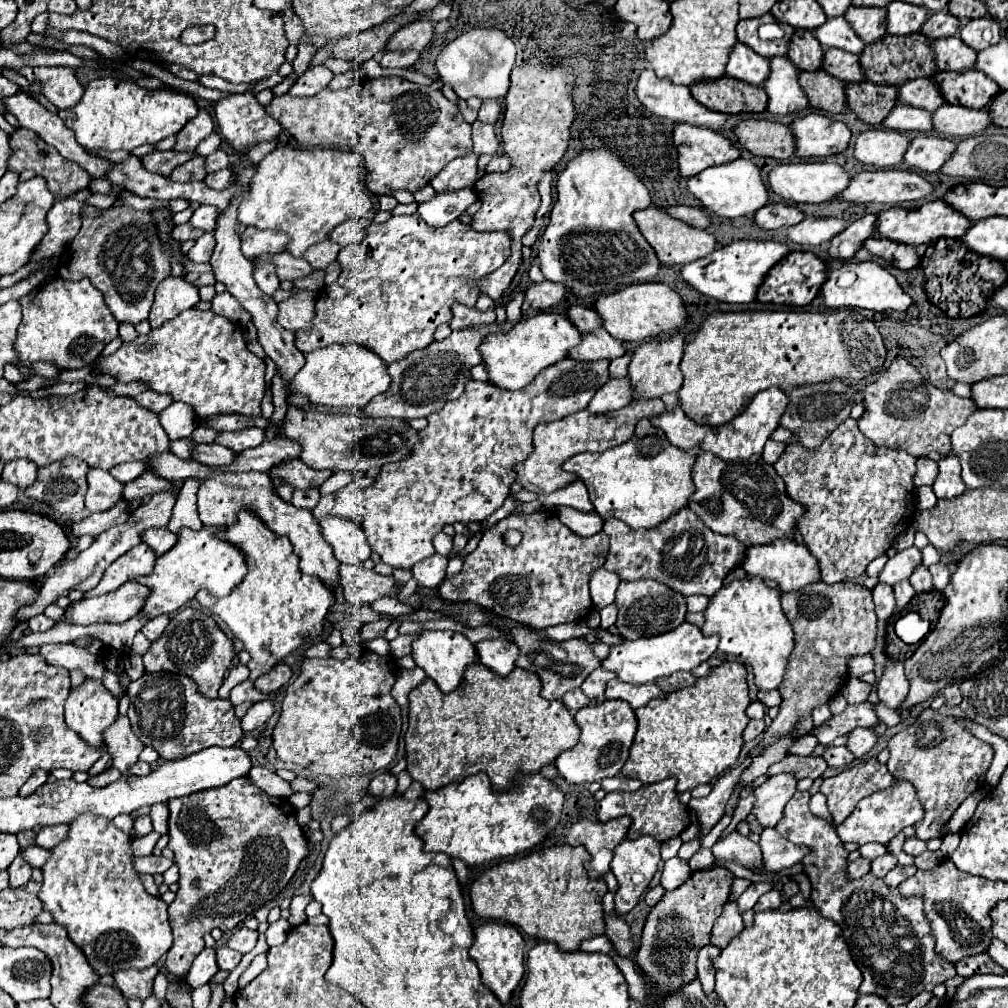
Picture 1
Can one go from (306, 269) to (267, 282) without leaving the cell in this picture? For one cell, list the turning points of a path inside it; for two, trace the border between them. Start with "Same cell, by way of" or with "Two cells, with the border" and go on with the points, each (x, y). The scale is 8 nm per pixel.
Two cells, with the border (256, 260), (273, 262), (276, 267), (277, 277), (281, 281)

